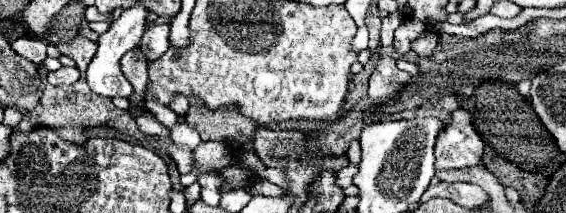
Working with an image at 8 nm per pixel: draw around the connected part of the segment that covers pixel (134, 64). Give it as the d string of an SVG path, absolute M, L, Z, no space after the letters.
M140 49L128 51L122 57L122 73L124 77L134 85L134 97L130 99L130 109L138 107L138 101L144 101L144 87L148 83L148 67L146 67L146 57Z

